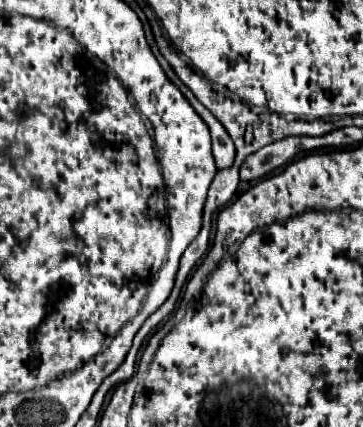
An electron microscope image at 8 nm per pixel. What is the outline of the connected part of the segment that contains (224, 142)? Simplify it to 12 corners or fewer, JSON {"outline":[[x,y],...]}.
{"outline":[[221,124],[211,132],[217,168],[233,164],[233,140]]}

